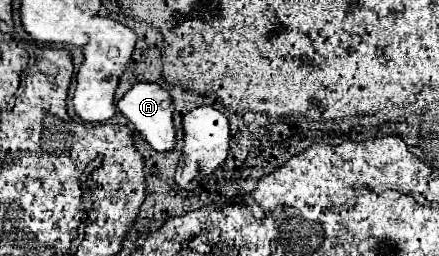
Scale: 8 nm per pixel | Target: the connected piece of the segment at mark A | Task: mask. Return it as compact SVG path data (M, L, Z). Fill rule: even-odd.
M135 83L119 101L117 109L133 123L135 131L141 135L145 143L149 143L155 151L169 151L175 145L175 129L173 129L173 103L171 97L157 83Z

